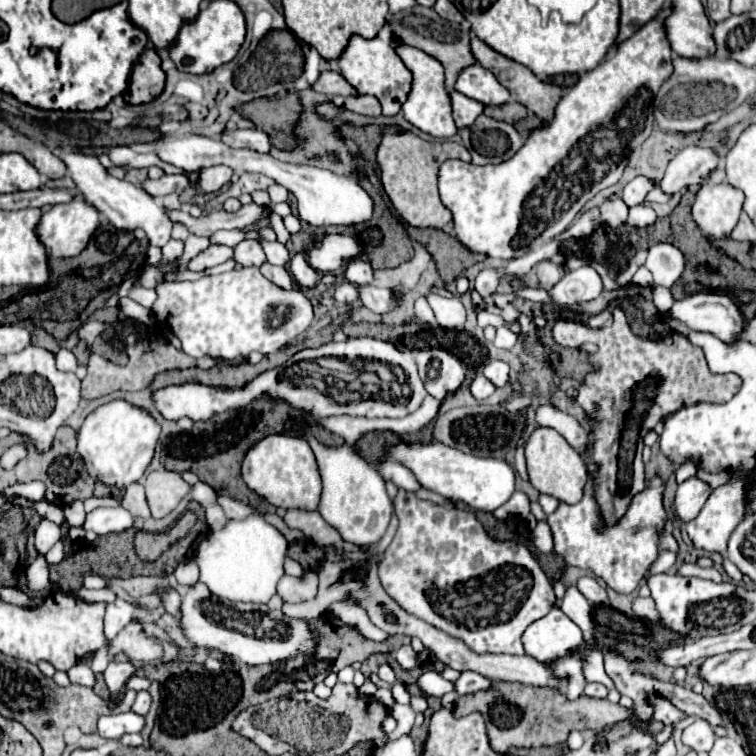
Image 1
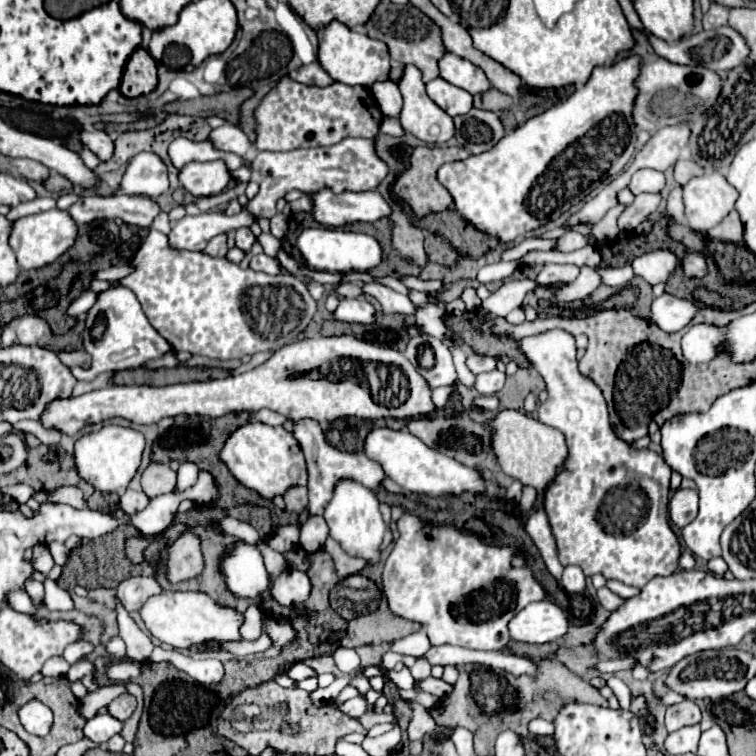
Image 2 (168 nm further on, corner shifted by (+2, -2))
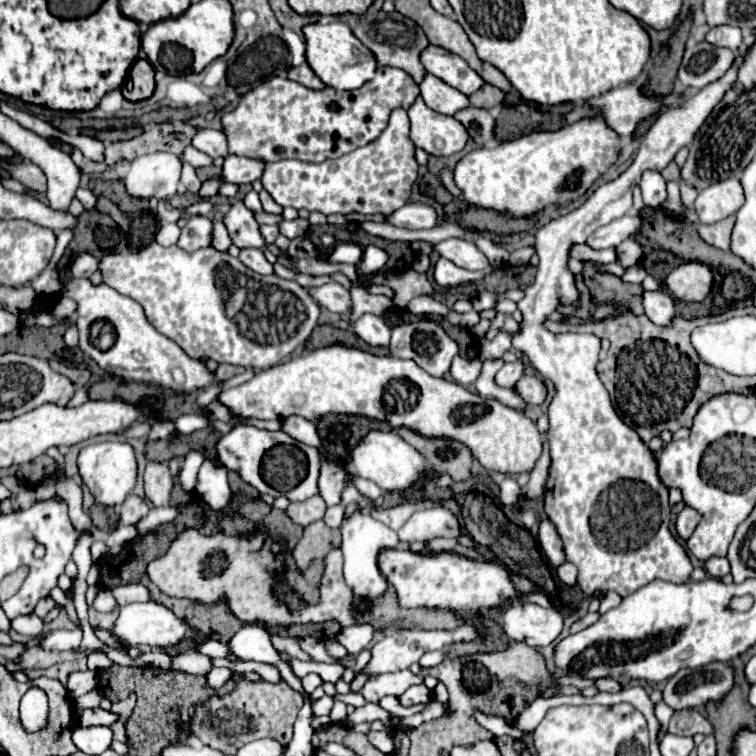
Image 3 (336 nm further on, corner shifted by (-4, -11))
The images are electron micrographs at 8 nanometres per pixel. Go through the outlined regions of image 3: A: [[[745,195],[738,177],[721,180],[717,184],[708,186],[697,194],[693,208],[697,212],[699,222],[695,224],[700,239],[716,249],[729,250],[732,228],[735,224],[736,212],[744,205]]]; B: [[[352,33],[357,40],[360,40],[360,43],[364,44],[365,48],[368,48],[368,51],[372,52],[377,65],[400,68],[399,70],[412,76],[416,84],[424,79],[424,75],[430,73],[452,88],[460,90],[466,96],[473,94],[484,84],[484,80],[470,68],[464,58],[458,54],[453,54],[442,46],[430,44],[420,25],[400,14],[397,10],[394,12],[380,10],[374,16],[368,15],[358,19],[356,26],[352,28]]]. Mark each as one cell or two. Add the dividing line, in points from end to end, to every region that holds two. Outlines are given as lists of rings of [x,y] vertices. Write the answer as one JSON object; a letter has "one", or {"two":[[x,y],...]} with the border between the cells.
{"A":{"two":[[734,215],[730,214],[707,224],[698,222]]},"B":{"two":[[429,43],[419,53],[419,62],[427,72]]}}

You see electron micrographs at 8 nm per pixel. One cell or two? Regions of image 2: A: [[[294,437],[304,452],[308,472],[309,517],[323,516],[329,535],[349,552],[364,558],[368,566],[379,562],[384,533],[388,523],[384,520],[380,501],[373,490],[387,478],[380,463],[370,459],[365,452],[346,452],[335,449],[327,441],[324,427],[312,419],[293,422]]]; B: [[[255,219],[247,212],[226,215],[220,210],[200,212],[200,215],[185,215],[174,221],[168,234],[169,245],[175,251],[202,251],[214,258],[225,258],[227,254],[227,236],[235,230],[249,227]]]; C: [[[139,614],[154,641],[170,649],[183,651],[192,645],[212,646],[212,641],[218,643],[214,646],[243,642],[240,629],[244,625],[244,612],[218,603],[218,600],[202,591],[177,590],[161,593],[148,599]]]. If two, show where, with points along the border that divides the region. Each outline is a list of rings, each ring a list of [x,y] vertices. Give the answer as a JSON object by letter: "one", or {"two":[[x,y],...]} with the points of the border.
{"A":{"two":[[373,489],[353,478],[339,479],[333,485],[332,493],[324,508],[323,515]]},"B":{"two":[[227,234],[224,232],[216,234],[202,251]]},"C":"one"}

